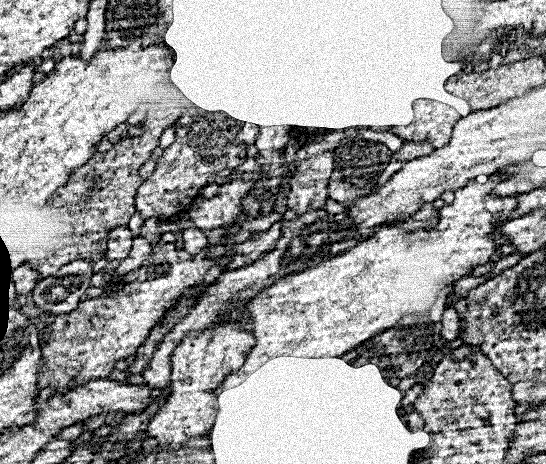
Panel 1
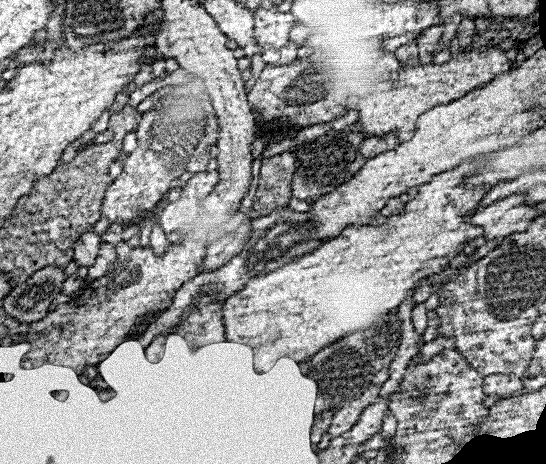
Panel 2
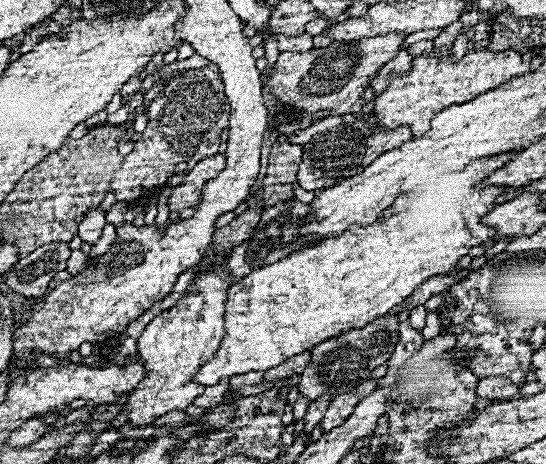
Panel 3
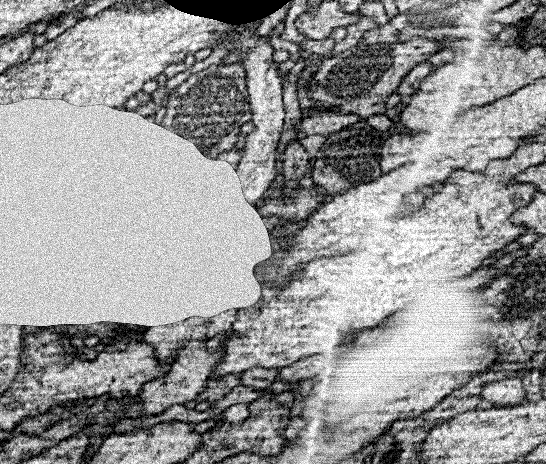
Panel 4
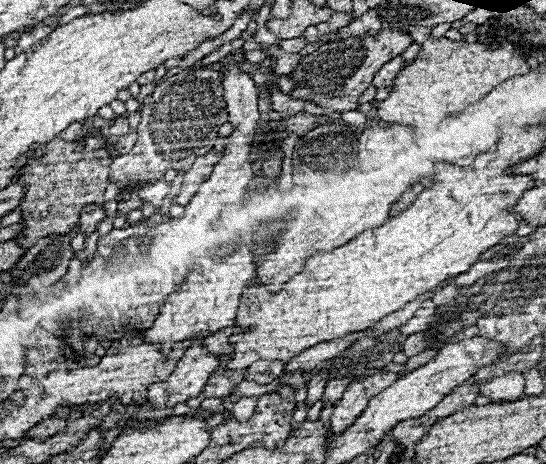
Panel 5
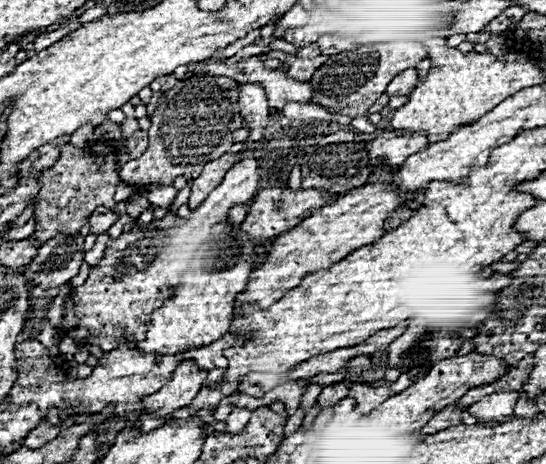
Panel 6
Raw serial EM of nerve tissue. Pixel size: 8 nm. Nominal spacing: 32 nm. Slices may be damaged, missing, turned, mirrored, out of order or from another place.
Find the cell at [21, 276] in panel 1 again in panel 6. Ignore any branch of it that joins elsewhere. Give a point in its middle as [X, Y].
[12, 255]

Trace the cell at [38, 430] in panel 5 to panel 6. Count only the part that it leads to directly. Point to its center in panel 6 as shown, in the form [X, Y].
[44, 433]

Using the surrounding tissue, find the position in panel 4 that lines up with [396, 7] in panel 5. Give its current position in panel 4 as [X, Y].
[427, 14]

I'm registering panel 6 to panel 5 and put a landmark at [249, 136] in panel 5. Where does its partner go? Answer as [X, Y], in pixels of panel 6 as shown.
[259, 143]

